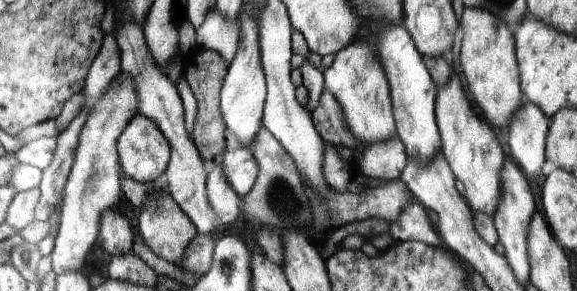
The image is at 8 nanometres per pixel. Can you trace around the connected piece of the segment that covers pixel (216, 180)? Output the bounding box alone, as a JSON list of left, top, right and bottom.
[206,155,240,224]

